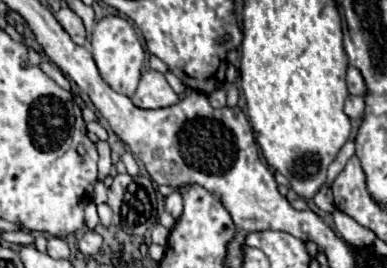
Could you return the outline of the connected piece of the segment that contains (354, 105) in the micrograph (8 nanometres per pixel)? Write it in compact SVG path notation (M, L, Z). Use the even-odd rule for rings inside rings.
M348 96L346 98L346 106L344 106L344 112L348 118L362 118L364 114L364 98L362 96Z

